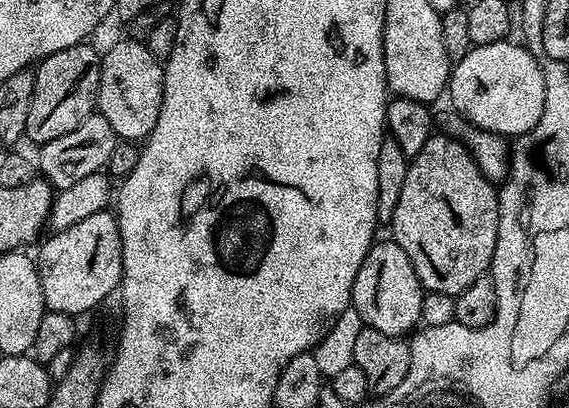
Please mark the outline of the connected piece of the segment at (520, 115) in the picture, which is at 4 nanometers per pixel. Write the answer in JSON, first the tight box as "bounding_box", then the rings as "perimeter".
{"bounding_box":[450,38,544,138],"perimeter":[[[507,38],[491,44],[479,44],[471,47],[464,58],[460,58],[450,69],[450,96],[452,108],[474,126],[492,131],[505,138],[517,138],[528,130],[535,128],[540,122],[540,114],[544,114],[544,74],[538,60],[523,47],[521,43],[513,44]]]}

